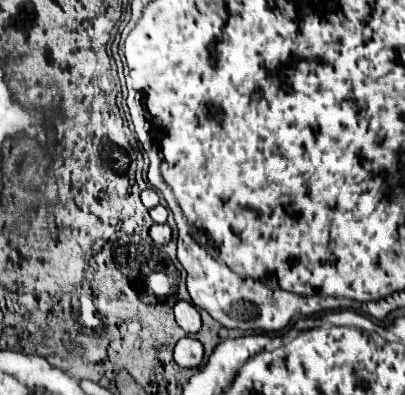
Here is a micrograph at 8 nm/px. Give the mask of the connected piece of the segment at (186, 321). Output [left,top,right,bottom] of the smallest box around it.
[174,302,202,336]

